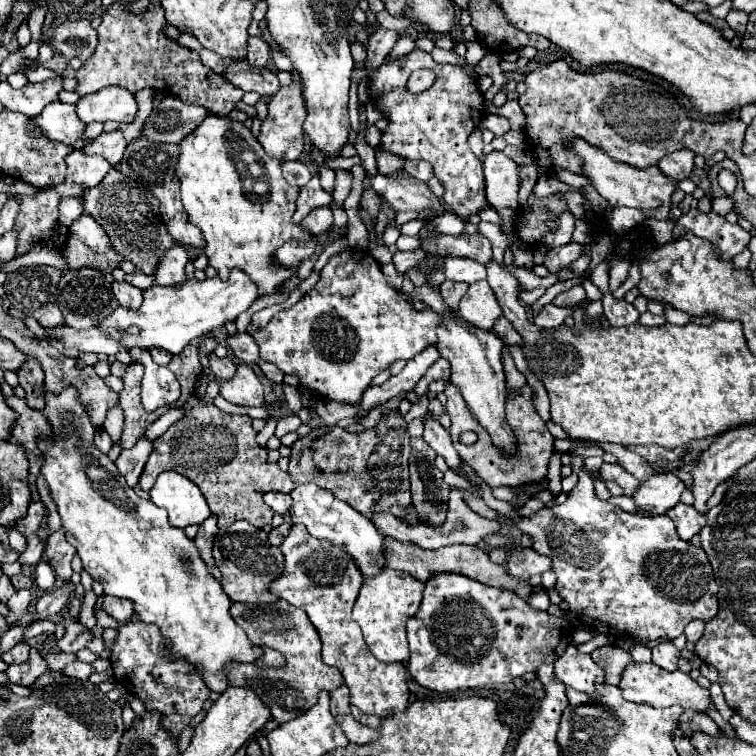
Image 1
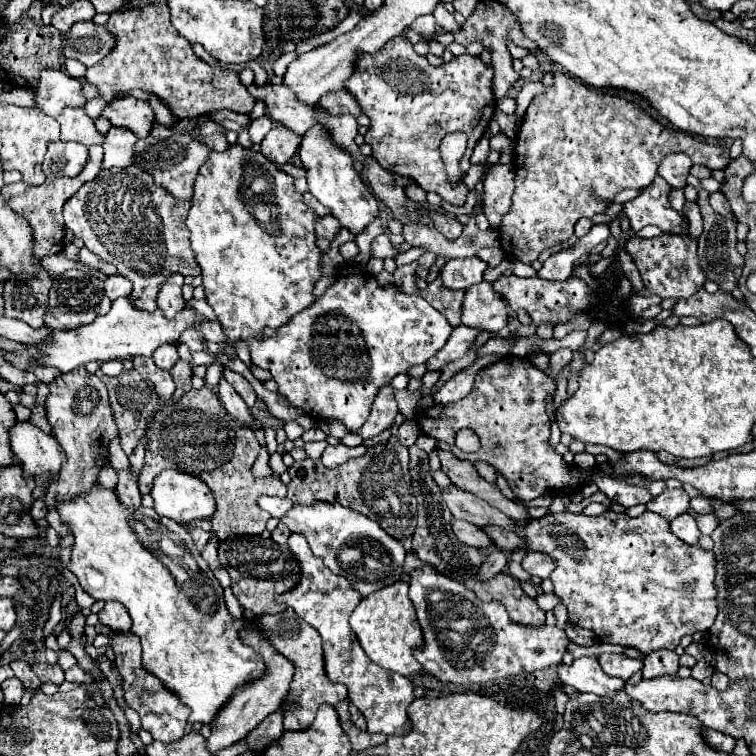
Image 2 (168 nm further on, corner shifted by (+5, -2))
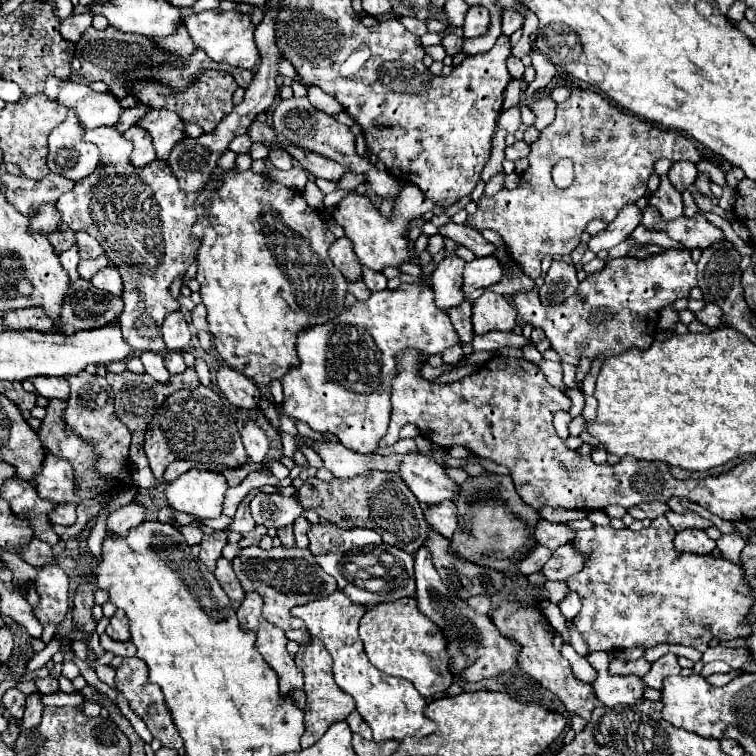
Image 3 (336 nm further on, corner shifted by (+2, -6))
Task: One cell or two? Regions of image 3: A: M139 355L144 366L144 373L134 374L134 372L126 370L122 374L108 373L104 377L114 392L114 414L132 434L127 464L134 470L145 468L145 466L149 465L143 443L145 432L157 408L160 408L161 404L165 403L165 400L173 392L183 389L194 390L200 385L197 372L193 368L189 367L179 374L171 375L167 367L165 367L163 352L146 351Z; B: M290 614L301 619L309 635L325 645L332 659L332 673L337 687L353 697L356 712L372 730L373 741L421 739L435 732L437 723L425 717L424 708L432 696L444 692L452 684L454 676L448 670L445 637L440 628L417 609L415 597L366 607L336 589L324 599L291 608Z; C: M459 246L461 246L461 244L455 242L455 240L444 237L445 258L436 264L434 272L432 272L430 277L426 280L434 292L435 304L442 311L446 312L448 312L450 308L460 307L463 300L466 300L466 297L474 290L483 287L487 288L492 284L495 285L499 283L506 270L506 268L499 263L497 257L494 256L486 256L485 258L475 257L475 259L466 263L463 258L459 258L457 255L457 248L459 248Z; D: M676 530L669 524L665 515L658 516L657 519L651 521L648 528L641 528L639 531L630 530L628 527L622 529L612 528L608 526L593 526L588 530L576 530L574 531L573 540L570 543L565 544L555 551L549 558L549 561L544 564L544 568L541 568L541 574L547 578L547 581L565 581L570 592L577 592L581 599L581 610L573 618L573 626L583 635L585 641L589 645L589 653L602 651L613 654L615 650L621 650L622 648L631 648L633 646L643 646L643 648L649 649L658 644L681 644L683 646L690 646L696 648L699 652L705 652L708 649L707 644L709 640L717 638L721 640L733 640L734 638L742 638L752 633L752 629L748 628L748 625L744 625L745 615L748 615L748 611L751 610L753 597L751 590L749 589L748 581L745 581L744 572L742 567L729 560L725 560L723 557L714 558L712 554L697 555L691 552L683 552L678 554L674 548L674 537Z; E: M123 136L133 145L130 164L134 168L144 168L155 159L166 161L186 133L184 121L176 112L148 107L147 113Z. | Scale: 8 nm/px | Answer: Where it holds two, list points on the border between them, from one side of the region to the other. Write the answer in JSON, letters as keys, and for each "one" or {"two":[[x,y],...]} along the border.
{"A":{"two":[[144,373],[161,383],[165,383],[171,375]]},"B":{"two":[[366,607],[357,630],[365,655],[383,672],[391,676],[404,677],[428,700]]},"C":{"two":[[465,262],[461,273],[461,290],[466,296]]},"D":{"two":[[570,543],[580,555],[583,565],[578,571],[563,580]]},"E":{"two":[[134,125],[142,127],[148,133],[152,148],[158,158]]}}

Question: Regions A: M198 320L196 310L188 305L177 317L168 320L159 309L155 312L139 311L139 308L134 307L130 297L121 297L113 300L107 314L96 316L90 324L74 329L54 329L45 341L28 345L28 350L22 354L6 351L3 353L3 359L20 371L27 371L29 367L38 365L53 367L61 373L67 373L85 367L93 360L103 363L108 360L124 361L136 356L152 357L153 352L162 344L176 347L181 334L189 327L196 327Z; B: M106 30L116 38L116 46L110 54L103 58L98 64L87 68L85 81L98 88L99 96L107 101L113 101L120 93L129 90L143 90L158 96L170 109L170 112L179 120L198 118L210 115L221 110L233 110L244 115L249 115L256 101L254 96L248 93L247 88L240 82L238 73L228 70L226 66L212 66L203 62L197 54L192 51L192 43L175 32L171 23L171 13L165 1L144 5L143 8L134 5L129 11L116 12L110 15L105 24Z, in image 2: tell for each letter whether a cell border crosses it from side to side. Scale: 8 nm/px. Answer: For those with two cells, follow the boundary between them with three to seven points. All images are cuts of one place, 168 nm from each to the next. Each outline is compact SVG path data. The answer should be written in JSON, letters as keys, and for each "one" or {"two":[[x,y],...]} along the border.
{"A":"one","B":"one"}

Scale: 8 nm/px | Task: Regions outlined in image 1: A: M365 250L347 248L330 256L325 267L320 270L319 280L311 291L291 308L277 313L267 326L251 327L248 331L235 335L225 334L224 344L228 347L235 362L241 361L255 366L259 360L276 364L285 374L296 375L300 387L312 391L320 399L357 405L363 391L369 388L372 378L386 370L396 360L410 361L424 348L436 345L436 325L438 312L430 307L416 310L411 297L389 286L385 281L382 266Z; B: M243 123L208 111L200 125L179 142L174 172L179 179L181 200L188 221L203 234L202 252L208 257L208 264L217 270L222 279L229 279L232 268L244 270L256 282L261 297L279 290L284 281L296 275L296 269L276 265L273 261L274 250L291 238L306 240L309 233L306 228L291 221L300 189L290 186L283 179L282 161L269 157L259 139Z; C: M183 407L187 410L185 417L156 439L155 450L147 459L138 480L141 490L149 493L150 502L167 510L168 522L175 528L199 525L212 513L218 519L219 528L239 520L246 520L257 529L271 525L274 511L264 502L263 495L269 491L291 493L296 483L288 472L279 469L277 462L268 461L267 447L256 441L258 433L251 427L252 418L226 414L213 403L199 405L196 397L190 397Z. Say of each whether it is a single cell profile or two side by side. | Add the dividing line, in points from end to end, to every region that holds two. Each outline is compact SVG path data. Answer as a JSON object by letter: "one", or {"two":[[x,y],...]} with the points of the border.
{"A":{"two":[[249,330],[248,332],[259,348],[259,357],[261,359]]},"B":"one","C":{"two":[[149,492],[163,471],[177,471],[197,486],[212,512]]}}

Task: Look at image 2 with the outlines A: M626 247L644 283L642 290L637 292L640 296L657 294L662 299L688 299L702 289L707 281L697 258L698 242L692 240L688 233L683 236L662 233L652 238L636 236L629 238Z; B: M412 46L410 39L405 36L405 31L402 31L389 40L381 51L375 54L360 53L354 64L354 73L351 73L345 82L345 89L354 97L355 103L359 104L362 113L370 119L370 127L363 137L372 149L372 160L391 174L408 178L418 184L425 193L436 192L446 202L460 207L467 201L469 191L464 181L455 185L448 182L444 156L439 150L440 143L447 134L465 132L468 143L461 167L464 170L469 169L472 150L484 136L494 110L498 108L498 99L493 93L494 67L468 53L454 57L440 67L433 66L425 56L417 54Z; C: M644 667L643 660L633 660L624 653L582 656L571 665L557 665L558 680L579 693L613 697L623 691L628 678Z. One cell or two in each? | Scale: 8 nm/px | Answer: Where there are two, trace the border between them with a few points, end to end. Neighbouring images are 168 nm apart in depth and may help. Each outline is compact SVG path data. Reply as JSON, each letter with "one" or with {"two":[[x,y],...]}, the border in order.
{"A":"one","B":"one","C":{"two":[[599,656],[598,660],[601,667],[609,675],[621,677],[625,681]]}}

